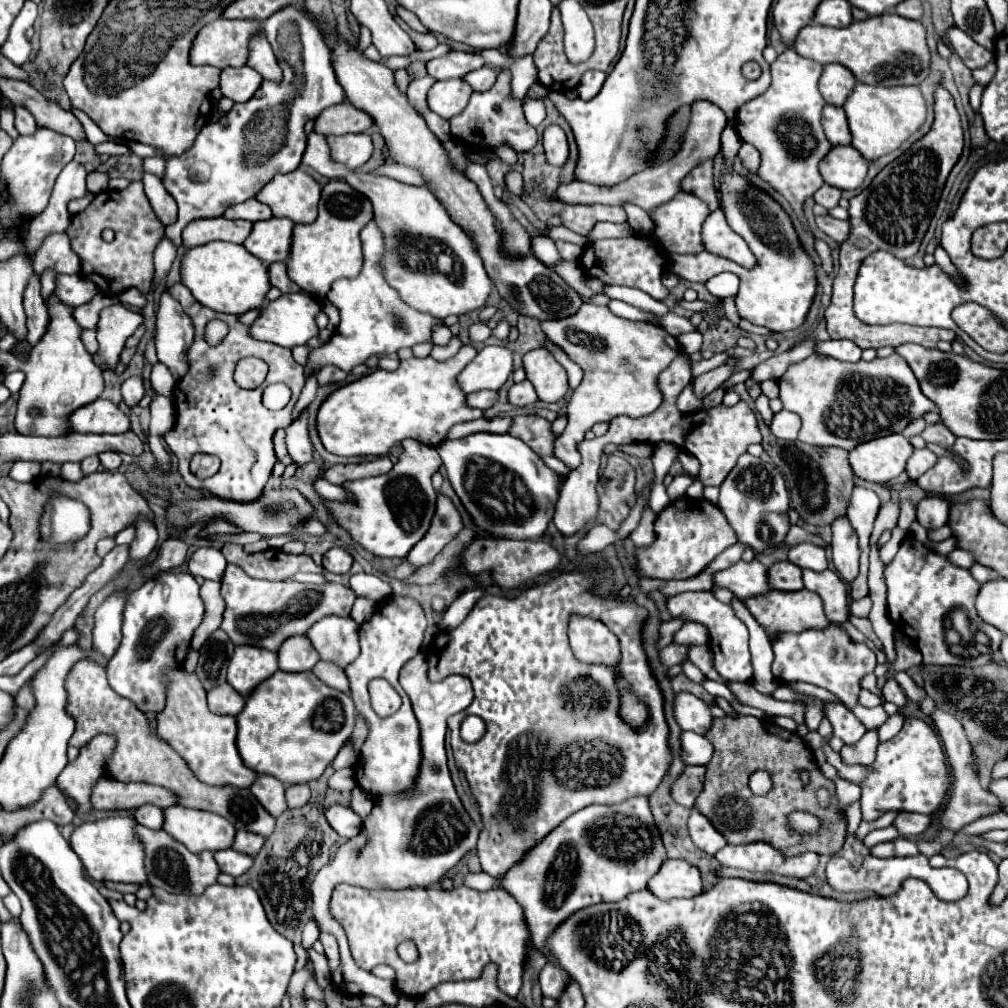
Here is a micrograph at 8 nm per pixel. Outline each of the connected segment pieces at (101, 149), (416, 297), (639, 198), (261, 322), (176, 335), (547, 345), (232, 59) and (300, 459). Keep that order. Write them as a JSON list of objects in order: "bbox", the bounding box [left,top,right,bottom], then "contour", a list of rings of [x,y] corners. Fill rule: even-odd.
[{"bbox":[96,141,130,155],"contour":[[[104,141],[104,143],[98,143],[98,145],[96,145],[96,151],[98,151],[98,154],[100,155],[125,155],[130,152],[130,148],[126,147],[124,143],[112,143],[112,141]]]},{"bbox":[302,133,492,319],"contour":[[[318,133],[308,135],[308,145],[302,157],[302,163],[316,169],[320,175],[328,179],[346,179],[350,187],[354,187],[358,193],[362,193],[366,199],[370,199],[374,207],[374,221],[378,223],[382,235],[384,235],[384,257],[380,261],[380,269],[384,273],[386,283],[398,291],[400,299],[422,313],[430,313],[438,319],[444,319],[448,315],[464,315],[474,309],[480,309],[490,291],[492,281],[484,271],[480,255],[474,251],[474,245],[466,237],[462,229],[448,217],[446,209],[440,205],[440,201],[426,189],[408,185],[390,177],[380,177],[372,173],[356,173],[350,169],[344,169],[340,163],[334,163],[328,157],[326,137]],[[408,239],[438,239],[454,253],[454,269],[450,275],[442,275],[438,271],[424,273],[424,271],[412,271],[408,259],[406,259],[406,247],[404,241]]]},{"bbox":[556,101,726,213],"contour":[[[696,101],[696,103],[692,103],[692,117],[690,117],[690,125],[684,133],[682,149],[672,159],[660,161],[654,167],[644,169],[644,171],[628,177],[626,181],[614,185],[614,187],[598,187],[598,185],[584,183],[584,181],[570,181],[570,183],[558,187],[556,197],[564,203],[582,203],[582,205],[634,203],[634,205],[642,207],[646,213],[652,213],[656,207],[670,201],[680,191],[680,179],[684,179],[684,175],[692,167],[696,167],[704,157],[714,157],[720,151],[722,127],[726,127],[726,115],[710,101]]]},{"bbox":[252,291,320,349],"contour":[[[298,291],[298,293],[288,293],[280,295],[276,301],[270,301],[260,317],[252,323],[252,337],[258,341],[270,341],[286,349],[294,349],[296,345],[308,345],[312,337],[318,335],[318,325],[316,325],[316,315],[320,313],[320,303],[318,299]]]},{"bbox":[156,293,194,379],"contour":[[[168,293],[160,297],[160,309],[156,313],[156,351],[158,361],[164,363],[176,379],[186,373],[186,347],[194,339],[194,327],[190,317],[182,311],[180,303]]]},{"bbox":[542,339,584,389],"contour":[[[544,339],[542,341],[542,347],[544,349],[548,349],[552,355],[554,355],[554,359],[566,369],[566,373],[568,373],[568,381],[570,381],[570,389],[576,389],[580,383],[582,383],[582,379],[584,379],[584,371],[582,371],[582,367],[578,365],[578,363],[574,363],[556,343],[552,343],[550,339]]]},{"bbox":[190,19,260,67],"contour":[[[216,19],[204,25],[190,47],[192,65],[242,67],[246,63],[248,39],[260,29],[258,21]]]},{"bbox":[286,409,312,465],"contour":[[[304,409],[286,429],[286,445],[294,463],[304,465],[312,459],[312,447],[308,439],[308,409]]]}]

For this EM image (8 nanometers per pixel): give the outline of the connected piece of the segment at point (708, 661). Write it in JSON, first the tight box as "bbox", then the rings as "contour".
{"bbox":[688,645,726,683],"contour":[[[692,645],[688,649],[688,659],[708,677],[708,679],[714,679],[714,681],[720,681],[720,683],[726,683],[726,679],[722,679],[716,671],[714,671],[714,653],[710,651],[708,645]]]}

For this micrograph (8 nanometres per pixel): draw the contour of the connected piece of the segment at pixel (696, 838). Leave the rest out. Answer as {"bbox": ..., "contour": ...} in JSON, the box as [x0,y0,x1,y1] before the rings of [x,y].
{"bbox":[688,807,726,855],"contour":[[[694,807],[690,809],[690,819],[688,819],[688,831],[690,837],[694,841],[694,845],[702,851],[706,851],[708,855],[714,855],[716,851],[720,851],[726,845],[726,839],[710,825],[708,819],[704,819],[704,815],[700,815]]]}

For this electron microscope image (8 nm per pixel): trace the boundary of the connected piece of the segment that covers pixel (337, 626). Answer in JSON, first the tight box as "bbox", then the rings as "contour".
{"bbox":[306,615,360,669],"contour":[[[330,615],[326,619],[320,619],[308,629],[306,637],[318,655],[322,653],[322,661],[334,663],[340,669],[346,669],[360,655],[358,623],[350,617],[342,619]]]}

